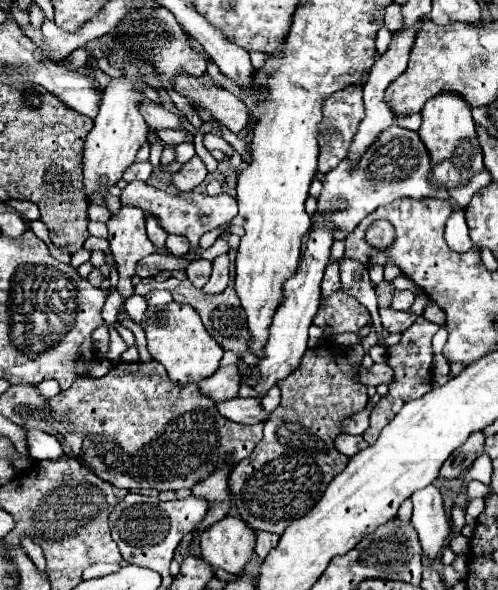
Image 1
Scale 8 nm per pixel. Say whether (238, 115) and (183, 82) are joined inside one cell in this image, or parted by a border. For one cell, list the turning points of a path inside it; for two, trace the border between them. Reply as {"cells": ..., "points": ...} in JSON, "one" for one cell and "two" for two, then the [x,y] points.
{"cells":"one","points":[[210,106]]}

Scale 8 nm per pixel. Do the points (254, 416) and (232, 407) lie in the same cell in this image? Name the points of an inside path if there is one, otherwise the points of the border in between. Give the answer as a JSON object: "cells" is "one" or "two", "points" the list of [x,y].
{"cells":"one","points":[[247,413]]}

